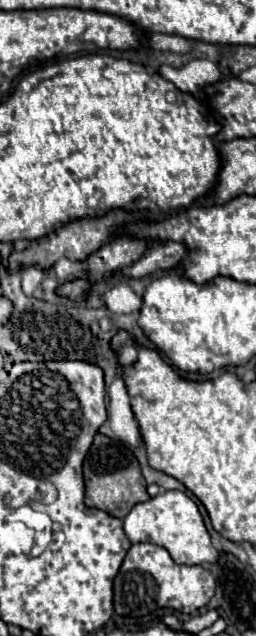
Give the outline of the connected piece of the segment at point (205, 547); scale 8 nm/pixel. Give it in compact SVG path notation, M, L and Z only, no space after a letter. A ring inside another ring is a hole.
M161 492L147 502L139 502L123 520L125 534L131 542L151 542L163 546L177 564L213 564L219 552L211 546L209 532L197 510L197 504L183 492Z

